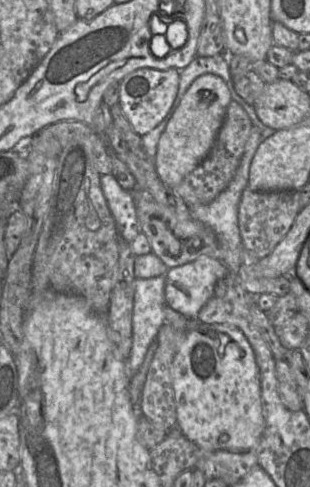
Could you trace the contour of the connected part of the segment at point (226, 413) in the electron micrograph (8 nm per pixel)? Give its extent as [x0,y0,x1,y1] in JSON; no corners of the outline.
[164,305,265,452]

